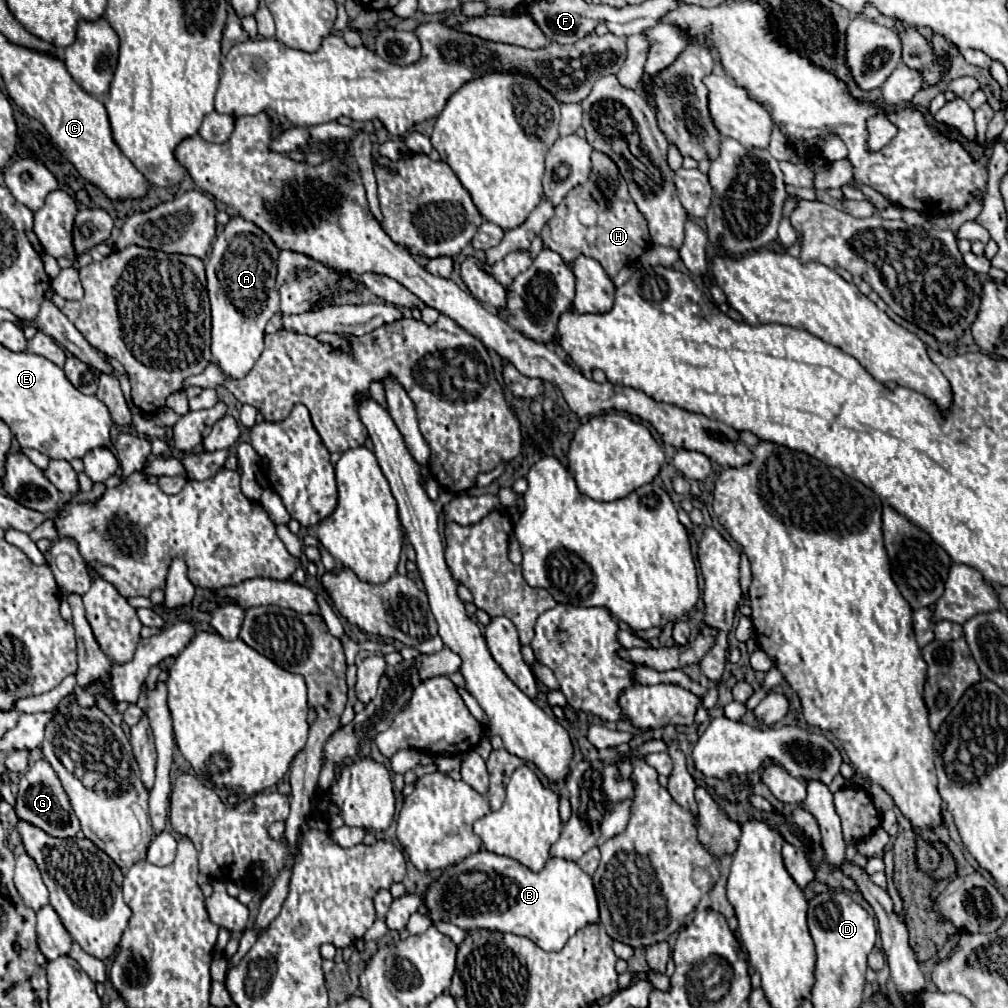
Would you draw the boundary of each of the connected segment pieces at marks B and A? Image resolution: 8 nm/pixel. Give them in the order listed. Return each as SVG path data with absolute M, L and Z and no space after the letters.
M479 850L467 856L465 860L461 860L459 864L443 870L441 876L427 886L423 904L427 906L427 916L433 922L441 918L443 922L451 922L459 926L463 932L489 930L489 932L511 932L511 934L527 936L547 952L559 952L579 928L591 922L599 922L599 908L593 890L593 880L575 862L563 858L549 858L545 868L535 874L525 866L521 866L519 862L507 856L493 854L489 850Z
M231 216L225 230L215 238L213 252L205 264L207 292L211 298L211 352L213 362L231 378L243 378L263 352L265 324L279 312L279 294L275 288L279 250L253 222Z

